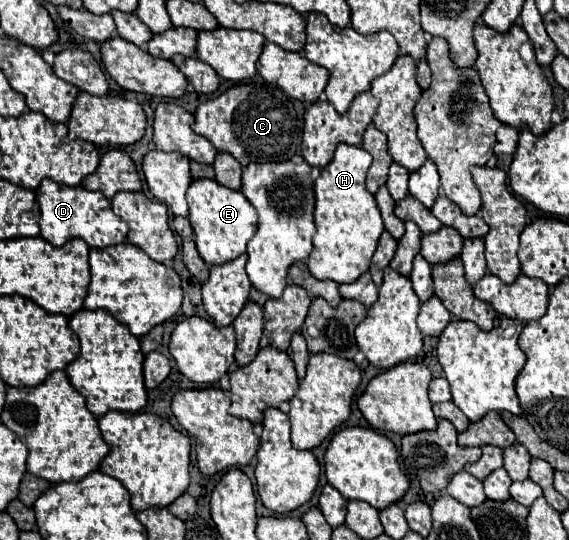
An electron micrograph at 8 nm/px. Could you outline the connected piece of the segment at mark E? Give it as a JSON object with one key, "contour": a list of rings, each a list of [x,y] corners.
{"contour":[[[194,180],[186,192],[186,198],[190,204],[188,220],[194,228],[196,248],[206,264],[224,264],[246,252],[250,236],[256,232],[258,216],[254,206],[246,200],[242,192],[228,190],[216,180]]]}

